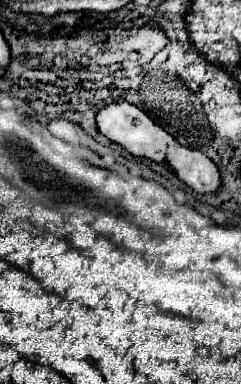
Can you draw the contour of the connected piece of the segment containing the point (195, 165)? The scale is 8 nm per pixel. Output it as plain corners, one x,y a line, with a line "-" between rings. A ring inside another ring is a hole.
119,100
119,102
111,102
107,106
101,108
101,112
97,112
97,128
103,136
107,136
109,140
121,144
127,152
131,152
133,156
141,156
141,158
149,158
153,162
165,164
169,166
179,180
183,180
189,188
193,188
199,194
211,194
221,186
221,176
217,166
203,154
191,148
181,146
169,132
165,132
159,124
155,124
141,108
137,108
131,102

